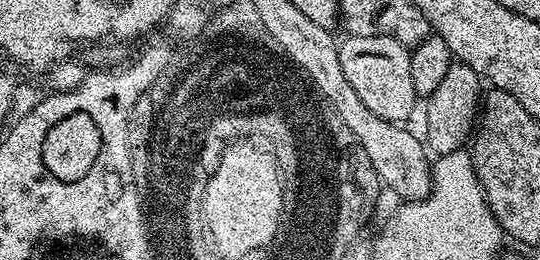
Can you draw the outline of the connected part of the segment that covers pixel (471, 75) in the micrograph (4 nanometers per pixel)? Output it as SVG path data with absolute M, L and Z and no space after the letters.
M454 62L447 69L446 76L425 103L425 135L426 148L434 155L462 150L472 138L479 115L480 100L483 93L483 81L473 69L465 63Z

